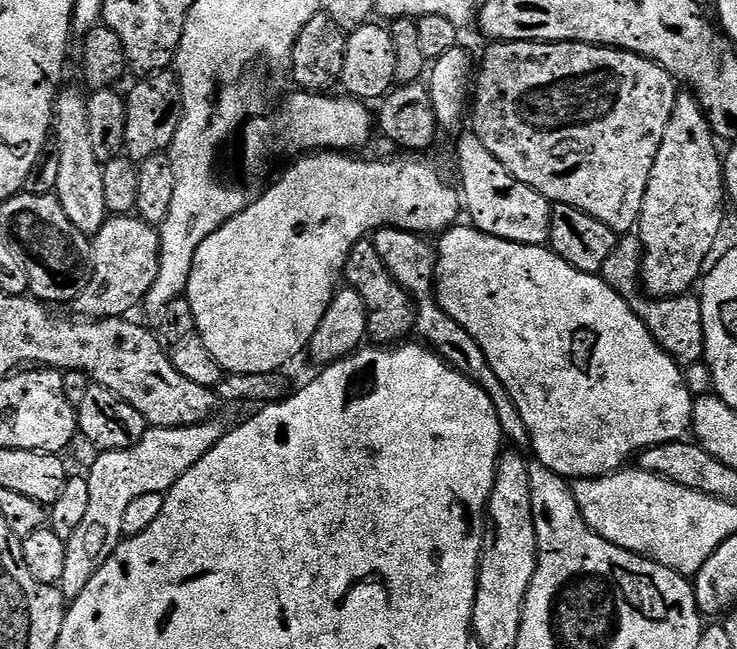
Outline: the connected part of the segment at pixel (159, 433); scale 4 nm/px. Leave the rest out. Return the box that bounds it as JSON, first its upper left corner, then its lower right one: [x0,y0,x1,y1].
[60,418,226,601]

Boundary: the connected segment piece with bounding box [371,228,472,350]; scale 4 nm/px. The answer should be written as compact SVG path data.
M377 228L371 237L372 244L378 250L382 262L386 262L390 274L394 274L394 278L416 302L416 332L419 339L436 350L443 349L443 344L471 345L470 334L466 334L466 330L462 330L462 326L458 326L458 322L454 322L454 318L442 310L440 301L434 295L437 249L433 241L431 244L428 240L431 239L421 233L410 232L407 228Z

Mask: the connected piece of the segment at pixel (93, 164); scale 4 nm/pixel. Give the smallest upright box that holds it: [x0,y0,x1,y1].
[52,83,110,234]

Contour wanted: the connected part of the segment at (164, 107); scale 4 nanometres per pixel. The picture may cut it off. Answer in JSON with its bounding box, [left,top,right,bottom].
[123,70,184,165]

